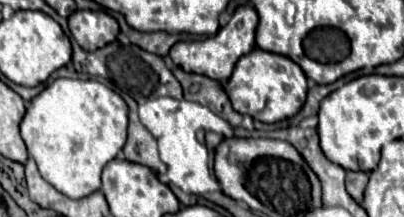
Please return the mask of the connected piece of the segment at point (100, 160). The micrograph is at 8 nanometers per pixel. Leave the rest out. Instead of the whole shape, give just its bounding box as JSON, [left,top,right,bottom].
[21,79,127,199]

